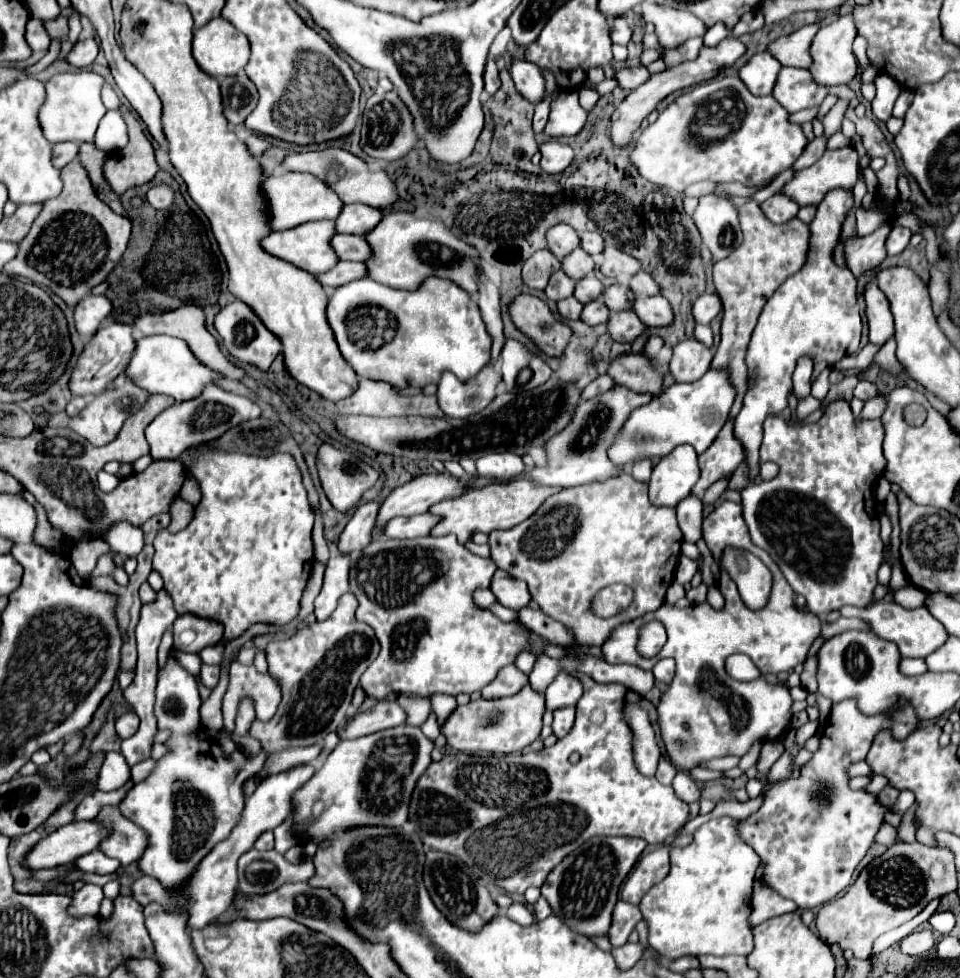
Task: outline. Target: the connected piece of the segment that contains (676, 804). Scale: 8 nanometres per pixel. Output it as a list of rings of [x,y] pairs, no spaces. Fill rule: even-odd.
[[[575,673],[581,683],[583,683],[583,697],[579,699],[576,705],[575,723],[571,727],[571,731],[559,739],[553,747],[543,747],[541,751],[531,751],[531,753],[519,753],[519,755],[499,755],[499,757],[477,757],[477,755],[467,755],[467,753],[447,753],[443,755],[441,761],[433,761],[427,771],[419,777],[411,801],[409,801],[409,825],[417,825],[415,833],[419,835],[419,839],[423,841],[423,845],[435,849],[435,851],[443,851],[449,855],[455,855],[459,859],[463,859],[463,863],[467,863],[467,867],[471,867],[471,871],[477,877],[487,879],[489,883],[499,883],[507,893],[523,893],[527,887],[541,887],[543,881],[547,879],[547,875],[551,873],[551,869],[567,855],[571,853],[575,847],[583,845],[585,839],[591,839],[595,835],[625,835],[625,837],[639,837],[645,839],[649,845],[659,845],[663,843],[669,835],[673,835],[675,831],[679,831],[687,821],[689,821],[689,805],[681,799],[677,799],[677,795],[673,793],[673,787],[665,787],[661,785],[655,777],[643,777],[635,765],[633,765],[633,751],[631,751],[631,731],[627,727],[627,723],[623,721],[623,705],[625,705],[625,687],[619,683],[595,683],[591,677],[583,675],[583,673]],[[601,707],[605,709],[605,721],[601,725],[591,725],[589,721],[589,713]]]

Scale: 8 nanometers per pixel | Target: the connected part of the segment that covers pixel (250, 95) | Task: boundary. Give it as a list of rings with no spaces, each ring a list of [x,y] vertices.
[[[241,71],[233,77],[223,77],[221,81],[223,115],[229,125],[239,125],[257,105],[257,89],[249,77]]]

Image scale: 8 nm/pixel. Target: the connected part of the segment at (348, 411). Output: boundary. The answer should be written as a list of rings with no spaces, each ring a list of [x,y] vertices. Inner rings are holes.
[[[359,379],[357,391],[337,403],[341,415],[373,415],[373,417],[393,417],[393,415],[421,415],[439,417],[439,405],[435,405],[435,395],[395,395],[385,381]]]

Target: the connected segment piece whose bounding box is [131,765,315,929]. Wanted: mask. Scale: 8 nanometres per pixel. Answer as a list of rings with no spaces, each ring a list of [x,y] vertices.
[[[297,765],[297,767],[291,767],[283,773],[263,779],[259,783],[257,791],[247,799],[243,819],[235,825],[235,831],[231,831],[231,835],[225,841],[221,841],[213,847],[211,855],[207,855],[203,859],[203,863],[199,863],[199,871],[195,871],[195,879],[191,879],[191,883],[187,883],[187,887],[179,895],[167,895],[167,891],[163,891],[163,887],[159,887],[159,883],[155,883],[155,879],[143,875],[143,877],[135,879],[131,885],[133,899],[139,901],[141,905],[147,905],[149,901],[163,903],[163,907],[167,907],[167,911],[187,909],[187,913],[191,915],[189,929],[203,929],[205,925],[213,923],[215,919],[217,921],[225,919],[231,911],[233,897],[237,893],[237,859],[253,847],[255,839],[263,831],[275,829],[277,825],[283,823],[283,819],[287,815],[291,815],[291,811],[295,807],[295,803],[293,803],[295,791],[299,787],[303,787],[311,779],[313,773],[315,773],[313,765]]]

